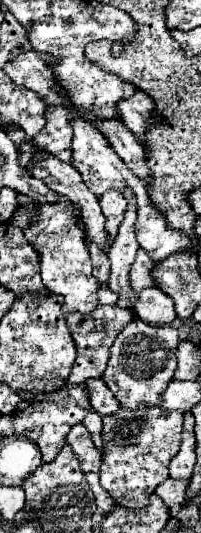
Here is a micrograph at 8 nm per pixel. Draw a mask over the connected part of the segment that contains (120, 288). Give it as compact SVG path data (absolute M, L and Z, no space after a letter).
M130 188L122 190L122 196L128 202L124 220L120 224L118 236L108 252L108 258L112 262L112 274L110 274L110 288L120 294L118 306L126 306L132 308L134 302L130 298L136 296L136 292L130 288L128 284L128 272L130 272L130 264L134 262L136 250L138 250L138 242L134 236L134 222L136 222L136 200L134 200L134 192Z

